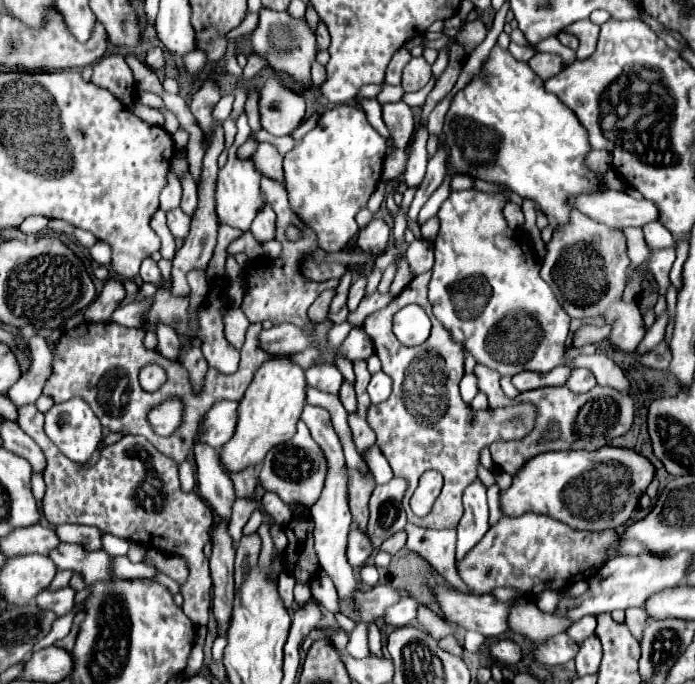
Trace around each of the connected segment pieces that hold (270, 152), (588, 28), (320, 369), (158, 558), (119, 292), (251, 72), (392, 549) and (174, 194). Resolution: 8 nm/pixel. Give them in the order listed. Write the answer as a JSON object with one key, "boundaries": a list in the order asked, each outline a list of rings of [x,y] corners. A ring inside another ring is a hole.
{"boundaries":[[[[268,142],[258,144],[258,148],[250,156],[250,160],[254,162],[254,168],[262,176],[266,176],[274,182],[280,182],[284,186],[286,180],[284,180],[284,168],[282,168],[282,154],[278,154],[278,150],[272,144],[268,144]]],[[[590,19],[579,20],[564,28],[562,32],[574,34],[581,42],[581,48],[576,50],[577,60],[586,59],[595,52],[599,39],[600,26],[592,23]]],[[[322,364],[322,366],[308,368],[306,370],[306,380],[312,388],[338,394],[338,388],[342,384],[342,374],[334,364]]],[[[148,550],[148,558],[158,570],[166,572],[178,584],[186,580],[186,562],[182,562],[182,558],[164,558],[164,554],[158,554],[158,550]]],[[[118,278],[106,280],[98,298],[84,312],[86,322],[110,322],[110,314],[120,306],[124,296],[126,296],[126,290],[122,280]]],[[[250,54],[247,65],[243,69],[243,79],[249,81],[254,76],[260,74],[262,70],[266,70],[266,68],[268,68],[266,60],[262,60],[258,54]]],[[[400,530],[398,534],[394,534],[394,536],[390,536],[382,546],[380,546],[380,550],[384,550],[384,552],[388,552],[388,554],[396,554],[402,546],[404,546],[404,542],[406,542],[406,532],[404,530]]],[[[170,166],[166,188],[162,188],[162,192],[160,192],[160,208],[162,208],[164,212],[178,208],[178,206],[180,206],[180,196],[182,196],[180,180],[176,178],[176,174],[174,174],[174,168]]]]}

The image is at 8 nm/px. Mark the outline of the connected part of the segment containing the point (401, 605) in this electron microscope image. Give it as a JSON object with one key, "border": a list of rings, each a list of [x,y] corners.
{"border":[[[404,598],[402,602],[398,602],[398,606],[394,608],[388,608],[386,614],[384,614],[384,620],[396,628],[400,626],[408,626],[416,614],[418,614],[418,600],[416,598]]]}

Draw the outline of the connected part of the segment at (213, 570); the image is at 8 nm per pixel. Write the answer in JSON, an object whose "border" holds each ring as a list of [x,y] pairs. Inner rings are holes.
{"border":[[[228,520],[214,526],[212,530],[214,550],[210,556],[210,574],[214,586],[212,612],[218,622],[218,636],[224,636],[230,628],[230,616],[234,608],[234,544],[228,536]]]}

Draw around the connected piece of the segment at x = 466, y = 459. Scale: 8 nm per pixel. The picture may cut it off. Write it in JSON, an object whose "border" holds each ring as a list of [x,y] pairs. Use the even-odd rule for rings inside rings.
{"border":[[[430,272],[416,276],[402,290],[400,296],[396,296],[382,310],[370,314],[362,324],[364,332],[374,342],[374,350],[382,362],[382,370],[394,380],[394,390],[390,398],[382,404],[370,404],[366,420],[376,432],[378,446],[392,466],[394,476],[408,482],[408,490],[402,500],[408,522],[430,530],[444,530],[456,528],[458,520],[462,518],[462,494],[466,486],[470,486],[478,478],[480,452],[496,440],[524,438],[534,426],[536,412],[530,404],[516,404],[502,410],[470,410],[468,404],[462,402],[458,384],[464,376],[464,350],[462,346],[450,342],[450,334],[446,334],[444,326],[432,316],[432,308],[426,296],[428,282]],[[408,304],[422,306],[432,320],[430,338],[424,344],[412,348],[404,346],[392,332],[392,316]],[[426,470],[438,470],[444,476],[444,488],[436,498],[436,506],[432,506],[432,512],[424,518],[418,518],[412,514],[408,502],[418,484],[418,478]]]}

